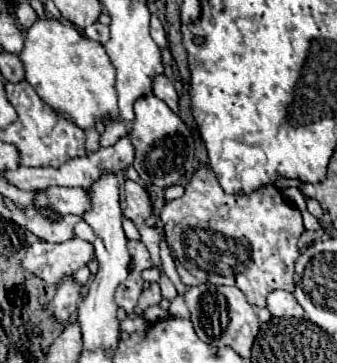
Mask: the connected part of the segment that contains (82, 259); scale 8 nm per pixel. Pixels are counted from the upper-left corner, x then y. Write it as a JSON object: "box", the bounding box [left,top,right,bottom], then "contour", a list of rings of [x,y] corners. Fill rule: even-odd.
{"box":[22,239,94,285],"contour":[[[70,239],[58,245],[36,241],[28,247],[22,267],[44,279],[48,285],[56,285],[62,281],[62,277],[86,267],[94,257],[94,245],[90,241]]]}

